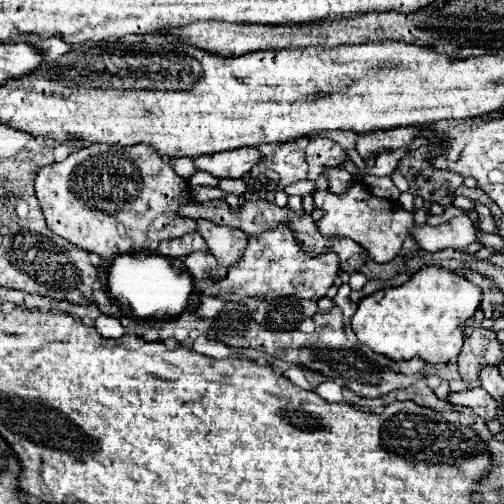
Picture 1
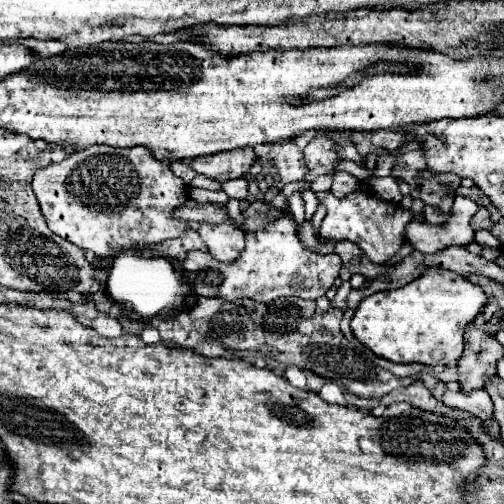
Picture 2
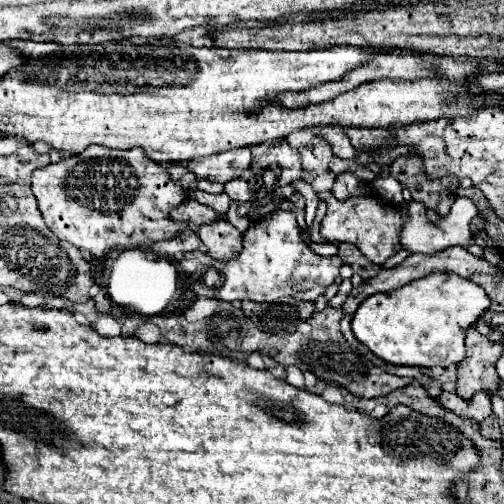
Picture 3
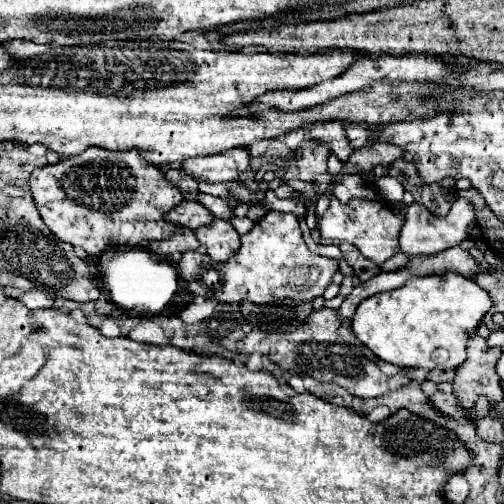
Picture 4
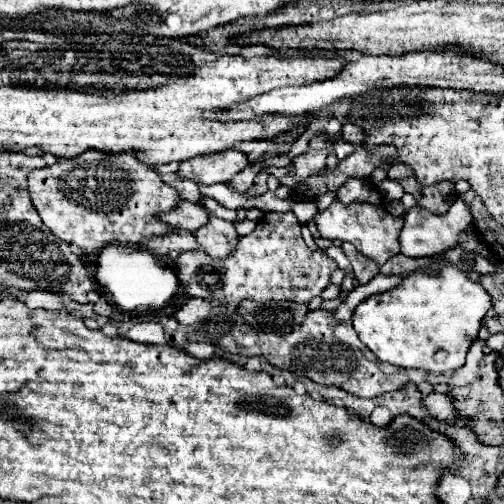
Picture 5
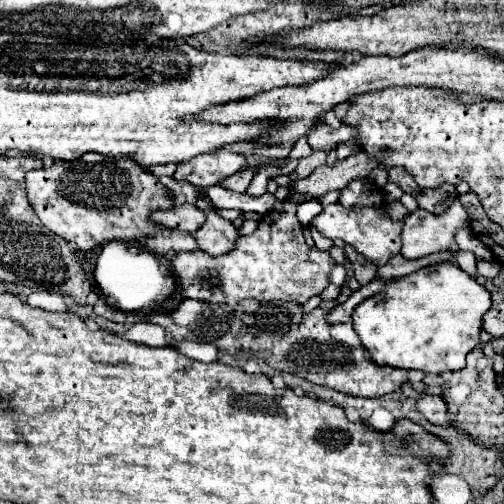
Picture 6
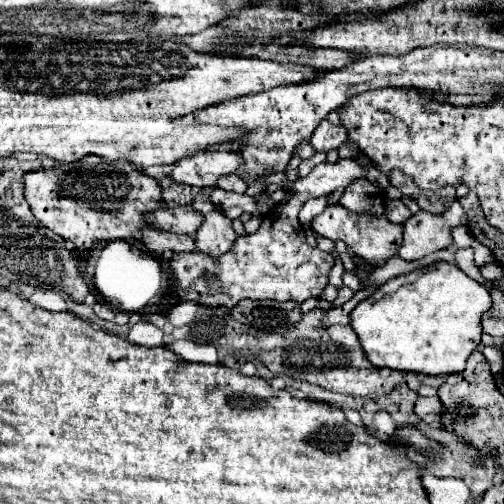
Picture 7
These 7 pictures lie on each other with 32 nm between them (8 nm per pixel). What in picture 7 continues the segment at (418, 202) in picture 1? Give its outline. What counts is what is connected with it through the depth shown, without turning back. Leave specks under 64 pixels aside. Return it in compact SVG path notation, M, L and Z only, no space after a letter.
M455 200L448 212L444 214L428 214L424 210L412 214L404 222L404 242L398 250L398 256L404 260L420 260L426 254L448 248L452 240L452 228L466 226L468 218L464 216L464 208Z

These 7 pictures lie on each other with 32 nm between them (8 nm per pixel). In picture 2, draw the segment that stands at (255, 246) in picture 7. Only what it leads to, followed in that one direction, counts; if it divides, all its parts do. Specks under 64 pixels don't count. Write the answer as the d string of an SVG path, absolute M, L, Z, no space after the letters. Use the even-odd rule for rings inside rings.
M282 216L280 220L268 224L260 232L246 234L246 248L242 256L232 264L216 262L210 252L188 252L182 262L188 278L192 274L192 290L200 296L214 296L224 300L242 300L252 298L258 302L272 302L282 296L298 296L304 300L318 300L328 292L328 288L338 278L342 268L338 254L316 254L306 250L296 236L294 220ZM208 272L216 272L218 282L208 282Z

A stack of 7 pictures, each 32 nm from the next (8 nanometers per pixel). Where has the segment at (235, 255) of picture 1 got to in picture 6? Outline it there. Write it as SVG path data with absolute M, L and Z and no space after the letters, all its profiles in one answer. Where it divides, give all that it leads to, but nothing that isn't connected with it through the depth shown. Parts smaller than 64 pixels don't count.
M202 198L196 202L196 206L200 206L200 204L202 204L204 212L206 212L206 222L204 222L202 228L198 228L194 232L198 248L204 250L210 256L228 254L236 246L236 240L238 240L238 232L236 232L234 224L224 220L224 218L220 218L214 210L210 210L204 204Z

